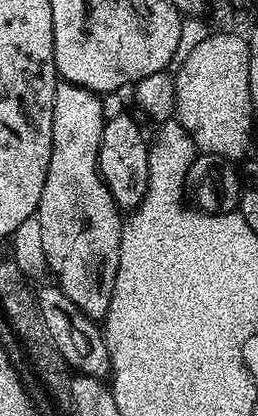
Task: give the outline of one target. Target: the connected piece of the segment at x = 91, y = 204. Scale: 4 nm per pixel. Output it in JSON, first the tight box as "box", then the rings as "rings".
{"box":[36,80,123,318],"rings":[[[59,80],[52,103],[52,159],[48,163],[48,175],[44,179],[44,191],[40,191],[40,203],[36,214],[40,223],[40,243],[46,256],[53,280],[85,317],[105,318],[112,303],[112,291],[116,287],[116,271],[120,263],[120,239],[123,214],[112,199],[108,187],[98,170],[100,135],[106,126],[107,114],[102,113],[103,98],[91,89]]]}

